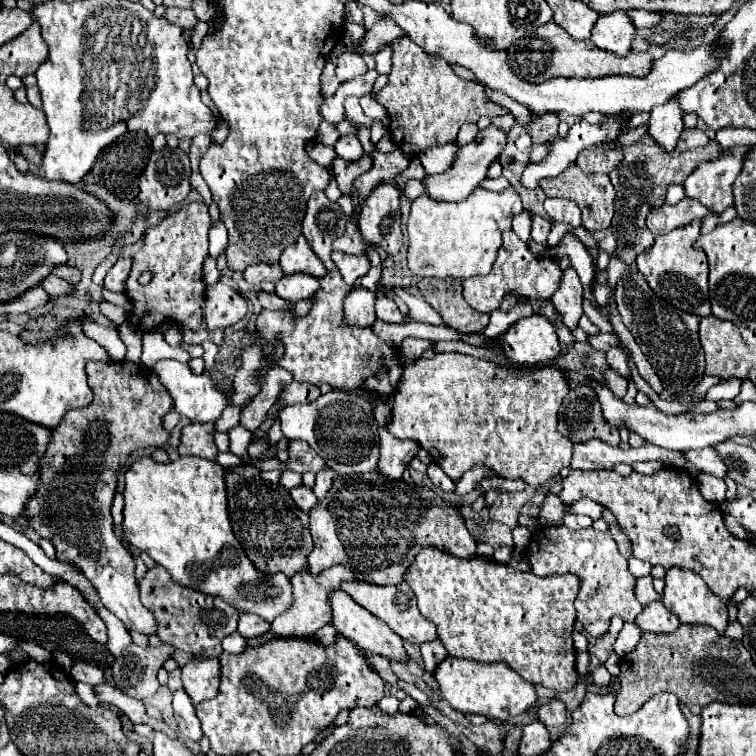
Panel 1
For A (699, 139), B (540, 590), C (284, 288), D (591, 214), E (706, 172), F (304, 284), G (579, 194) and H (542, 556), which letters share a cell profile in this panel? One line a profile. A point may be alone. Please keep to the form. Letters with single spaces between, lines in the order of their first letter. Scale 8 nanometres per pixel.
A
B
C F
D G
E
H

